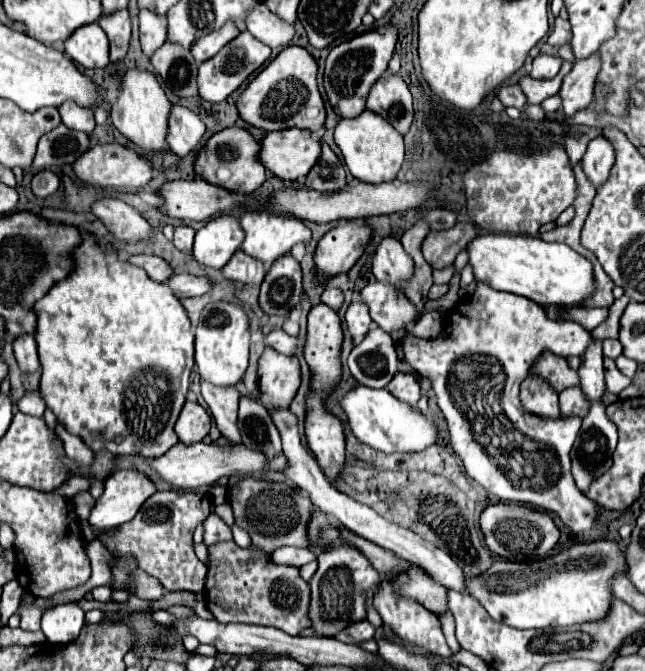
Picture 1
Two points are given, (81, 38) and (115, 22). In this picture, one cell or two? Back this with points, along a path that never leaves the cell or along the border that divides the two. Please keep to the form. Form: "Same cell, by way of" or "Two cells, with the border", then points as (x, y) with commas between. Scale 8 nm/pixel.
Two cells, with the border (98, 22), (98, 25), (100, 25), (100, 27), (104, 30), (104, 33), (106, 33), (109, 41), (110, 63)

